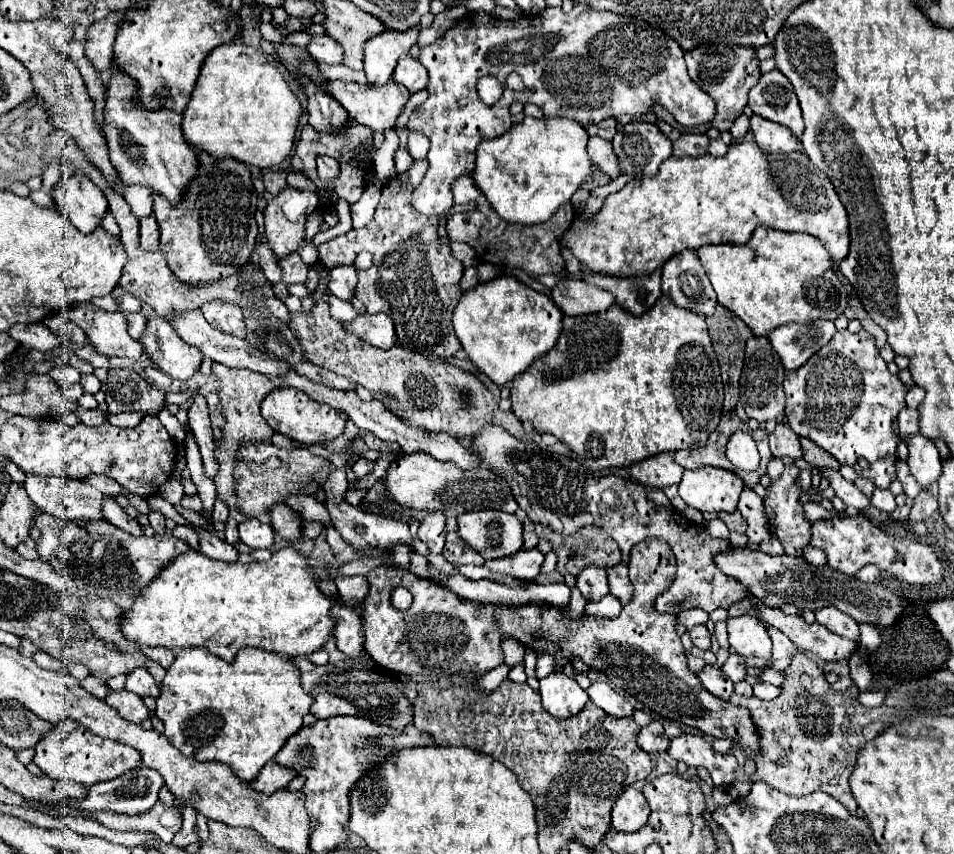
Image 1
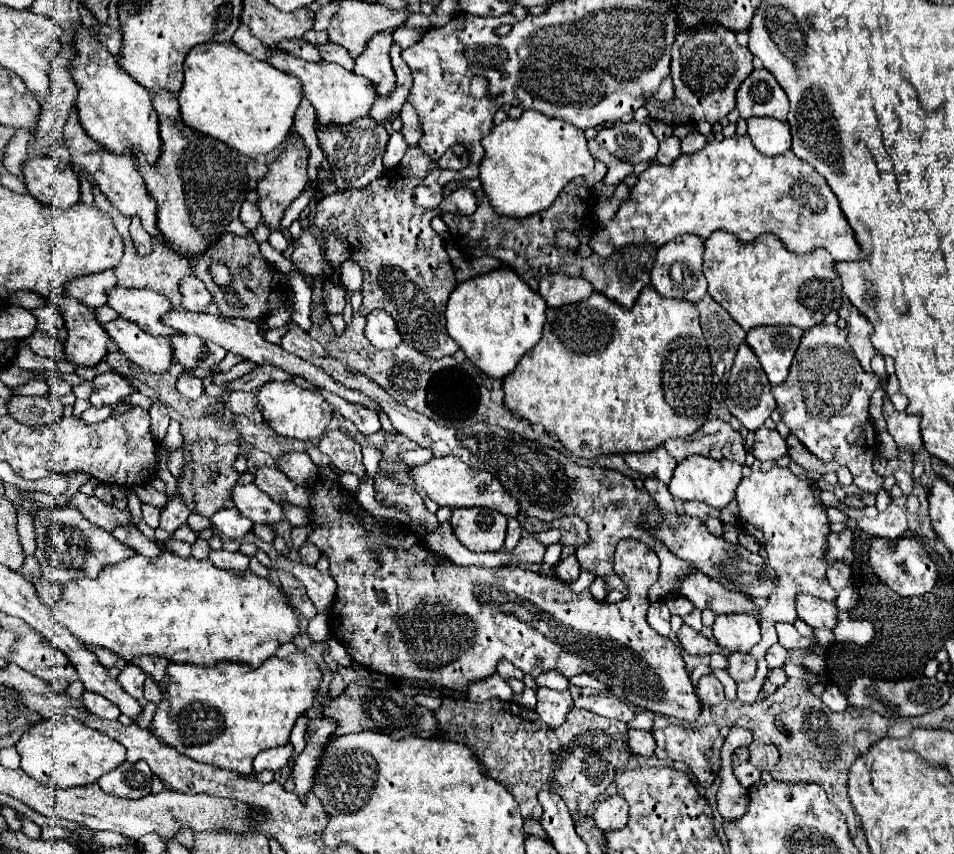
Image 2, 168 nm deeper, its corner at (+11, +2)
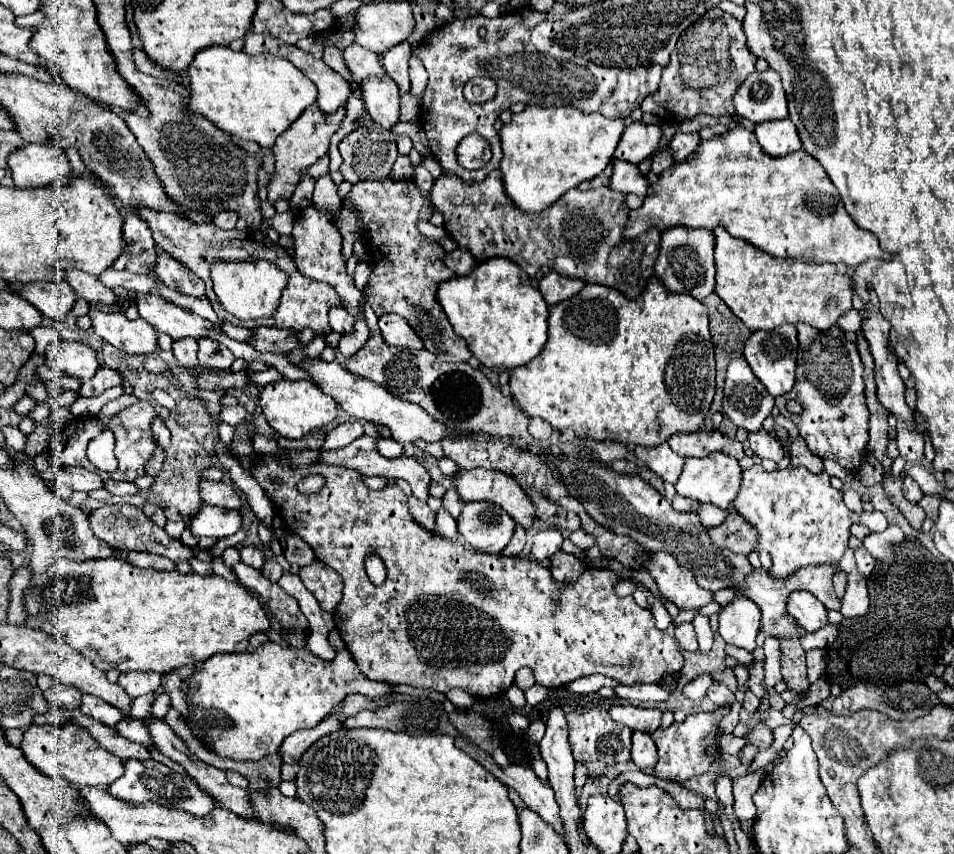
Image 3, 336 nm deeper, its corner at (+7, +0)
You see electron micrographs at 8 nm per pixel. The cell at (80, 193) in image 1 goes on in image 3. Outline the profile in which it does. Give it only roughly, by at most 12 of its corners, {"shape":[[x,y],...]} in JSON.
{"shape":[[25,144],[9,158],[17,188],[67,186],[65,152]]}

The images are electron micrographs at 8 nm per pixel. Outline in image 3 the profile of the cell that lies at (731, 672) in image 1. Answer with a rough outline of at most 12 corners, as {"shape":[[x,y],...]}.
{"shape":[[763,650],[753,652],[749,670],[749,690],[763,698]]}

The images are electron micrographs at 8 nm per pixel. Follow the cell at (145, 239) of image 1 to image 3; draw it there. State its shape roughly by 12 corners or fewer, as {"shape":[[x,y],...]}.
{"shape":[[127,214],[113,268],[145,274],[157,260],[149,226]]}

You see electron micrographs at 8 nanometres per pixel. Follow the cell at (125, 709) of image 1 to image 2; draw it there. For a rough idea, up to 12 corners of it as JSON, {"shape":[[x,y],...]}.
{"shape":[[83,692],[81,702],[91,714],[117,720],[121,714],[113,702]]}

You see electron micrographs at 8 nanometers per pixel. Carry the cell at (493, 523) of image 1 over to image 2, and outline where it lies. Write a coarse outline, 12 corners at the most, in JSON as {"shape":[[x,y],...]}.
{"shape":[[455,508],[451,526],[473,552],[503,548],[507,516]]}

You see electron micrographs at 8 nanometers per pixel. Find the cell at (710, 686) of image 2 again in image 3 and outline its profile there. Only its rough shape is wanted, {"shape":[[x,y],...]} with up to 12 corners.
{"shape":[[713,684],[707,698],[715,706],[729,706],[735,694],[723,686]]}

